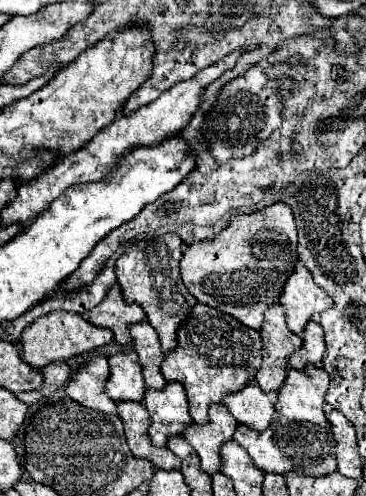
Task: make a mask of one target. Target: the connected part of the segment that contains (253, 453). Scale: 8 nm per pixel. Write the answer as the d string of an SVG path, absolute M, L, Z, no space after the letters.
M278 415L274 417L274 423L270 423L270 427L264 431L256 431L238 423L232 439L236 439L248 451L254 465L266 473L284 475L286 471L296 471L298 475L306 475L306 477L322 477L336 471L336 457L334 457L336 443L328 427L298 423Z

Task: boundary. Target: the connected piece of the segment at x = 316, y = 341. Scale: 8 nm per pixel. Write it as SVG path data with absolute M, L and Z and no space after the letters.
M316 321L306 323L306 329L302 331L302 339L304 339L302 349L288 357L288 365L294 369L304 369L304 365L308 363L320 363L326 351L324 331Z

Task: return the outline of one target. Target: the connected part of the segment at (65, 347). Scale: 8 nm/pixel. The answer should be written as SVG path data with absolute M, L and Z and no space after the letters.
M58 311L58 313L48 313L38 317L38 321L34 321L32 325L28 325L22 331L20 337L20 357L22 361L26 361L30 367L34 369L42 369L44 365L52 363L52 361L66 361L74 355L82 355L88 353L96 347L102 347L106 343L110 343L114 337L110 333L110 329L104 327L94 327L92 323L88 323L82 315L78 313L66 313L66 311Z

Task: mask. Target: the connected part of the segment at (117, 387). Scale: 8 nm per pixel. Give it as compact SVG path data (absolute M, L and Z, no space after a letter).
M126 349L124 353L110 355L110 377L106 381L106 393L114 401L144 401L144 377L138 365L138 355L134 349Z

